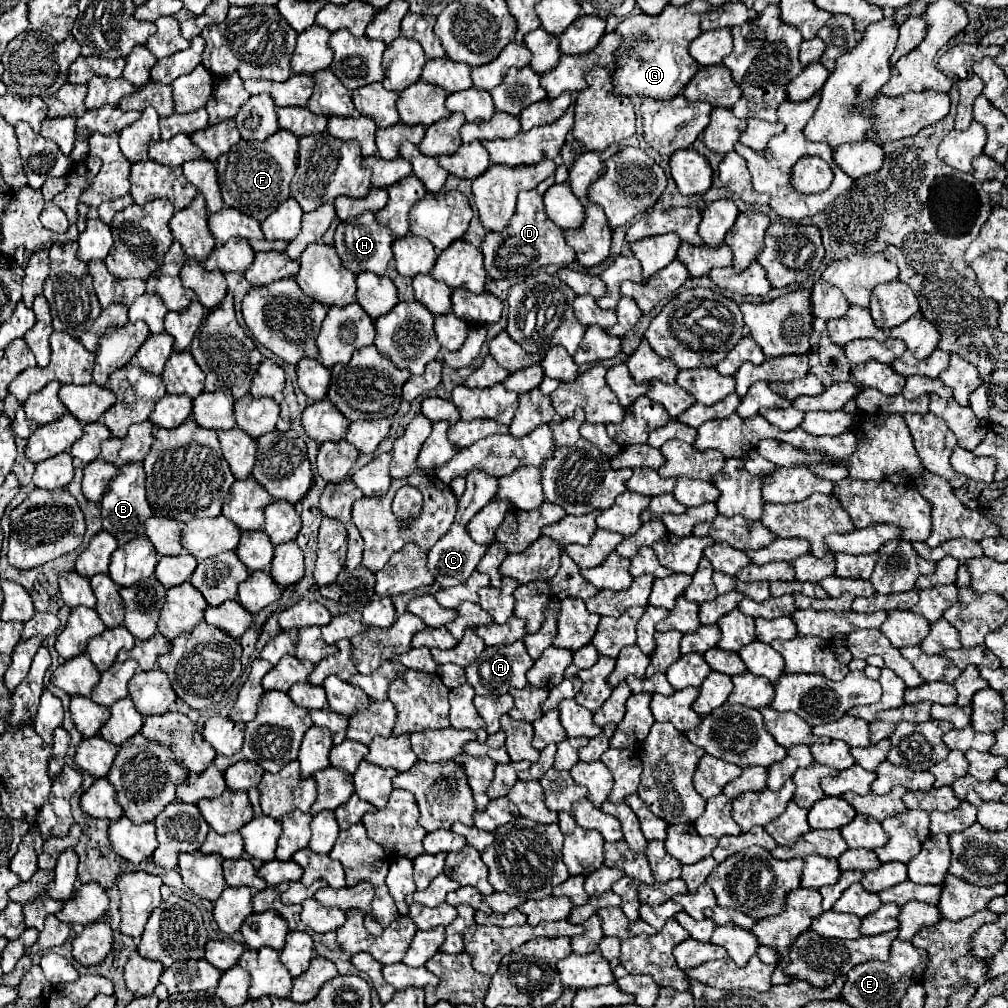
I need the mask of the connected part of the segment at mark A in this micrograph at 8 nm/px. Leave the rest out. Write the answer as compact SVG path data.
M522 640L508 646L488 646L476 662L464 668L466 682L478 696L506 694L508 688L524 688L526 672L534 660Z

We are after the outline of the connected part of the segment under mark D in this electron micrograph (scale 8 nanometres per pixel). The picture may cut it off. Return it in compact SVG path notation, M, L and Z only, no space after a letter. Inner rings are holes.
M536 190L518 194L516 214L510 218L506 230L488 232L480 250L484 256L484 268L492 280L502 280L502 278L514 280L520 276L528 276L532 270L542 266L570 264L576 260L574 250L562 236L562 228L558 228L546 216L542 196Z

